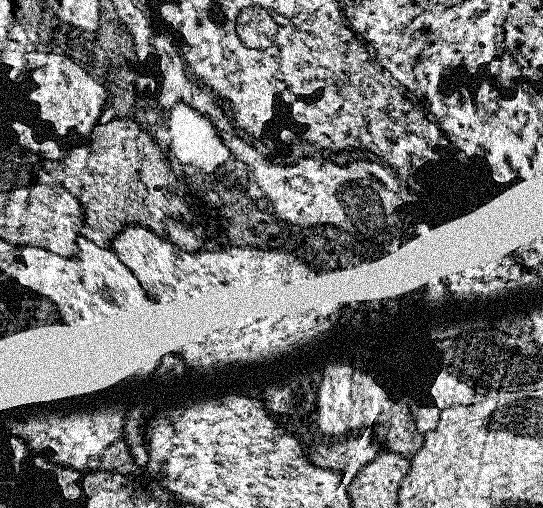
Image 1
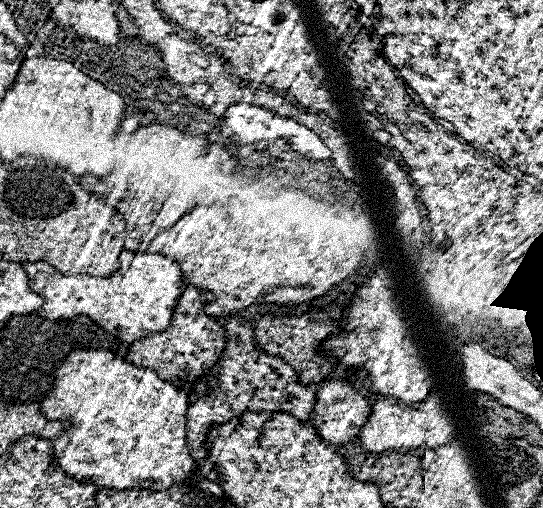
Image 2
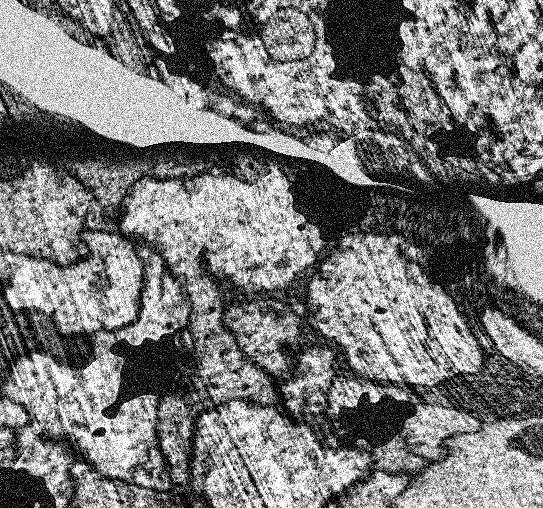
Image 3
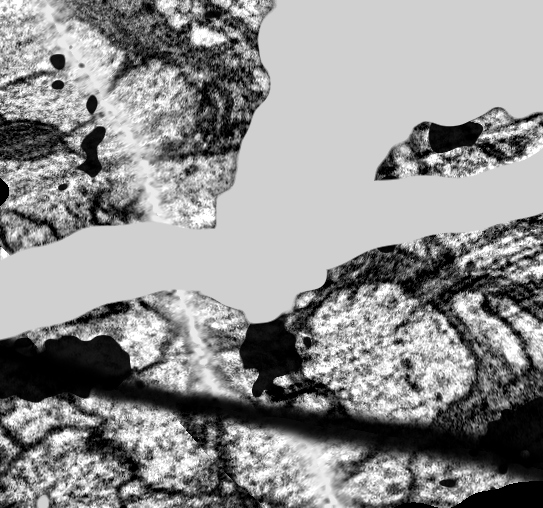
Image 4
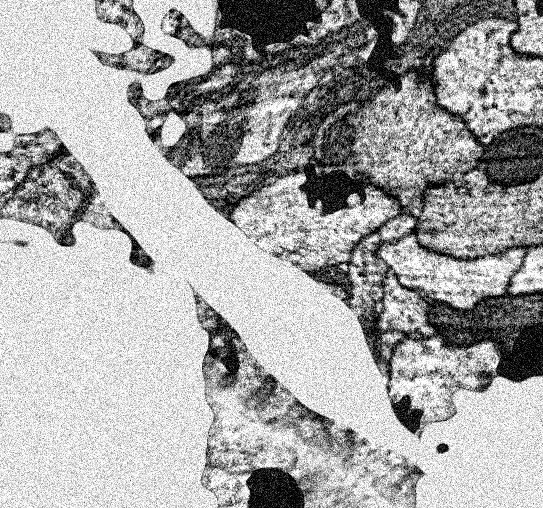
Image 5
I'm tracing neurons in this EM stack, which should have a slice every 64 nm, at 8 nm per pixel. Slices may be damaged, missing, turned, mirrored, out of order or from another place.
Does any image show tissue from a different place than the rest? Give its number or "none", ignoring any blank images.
none

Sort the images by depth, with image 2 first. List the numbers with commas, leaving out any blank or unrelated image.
2, 1, 3, 4, 5

